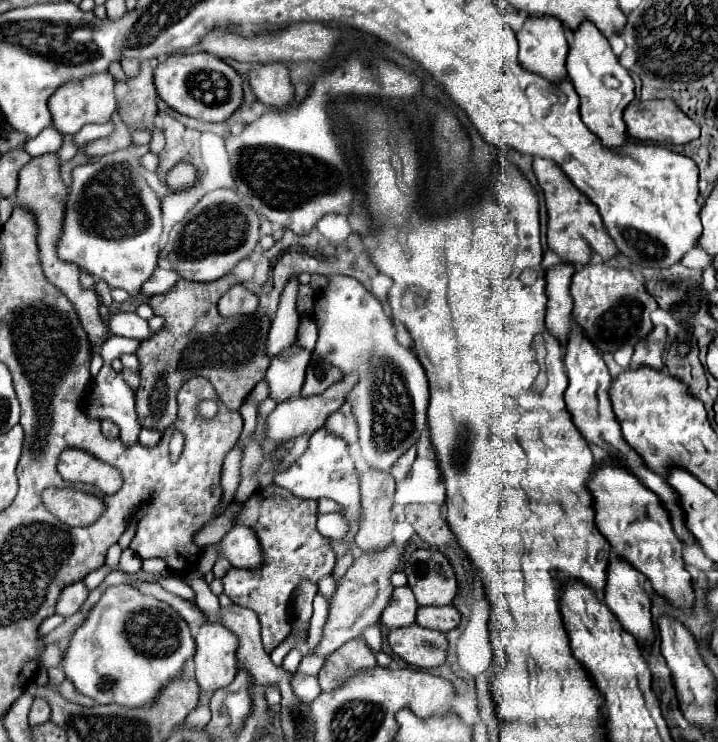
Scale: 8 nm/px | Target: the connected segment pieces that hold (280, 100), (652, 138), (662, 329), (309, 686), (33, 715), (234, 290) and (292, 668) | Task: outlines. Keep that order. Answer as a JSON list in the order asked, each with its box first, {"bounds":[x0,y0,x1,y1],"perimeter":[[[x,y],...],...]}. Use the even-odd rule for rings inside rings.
[{"bounds":[250,62,294,108],"perimeter":[[[280,62],[262,64],[250,72],[250,86],[256,98],[270,108],[286,108],[294,98],[294,86],[288,76],[288,68]]]},{"bounds":[624,100,700,144],"perimeter":[[[634,100],[624,110],[624,122],[628,128],[628,136],[638,142],[666,142],[666,144],[686,144],[700,136],[700,126],[684,116],[680,108],[672,100]]]},{"bounds":[630,326,668,370],"perimeter":[[[656,326],[644,340],[640,340],[634,346],[634,356],[630,362],[630,368],[640,368],[640,366],[650,366],[654,370],[662,368],[662,356],[666,352],[668,344],[668,330],[666,326]]]},{"bounds":[292,674,320,704],"perimeter":[[[294,674],[292,676],[292,690],[296,694],[296,698],[304,704],[312,704],[312,700],[316,696],[320,696],[320,684],[314,676],[304,676],[304,674]]]},{"bounds":[30,698,50,726],"perimeter":[[[36,698],[30,710],[30,726],[38,726],[38,724],[46,724],[50,720],[50,706],[46,700]]]},{"bounds":[218,284,258,316],"perimeter":[[[234,284],[218,302],[218,310],[222,316],[236,314],[252,314],[258,308],[258,298],[244,284]]]},{"bounds":[284,648,302,672],"perimeter":[[[294,648],[294,650],[290,650],[288,654],[286,654],[286,658],[284,658],[284,670],[286,672],[296,672],[296,668],[298,668],[298,664],[300,664],[300,660],[302,660],[302,652],[298,650],[298,648]]]}]

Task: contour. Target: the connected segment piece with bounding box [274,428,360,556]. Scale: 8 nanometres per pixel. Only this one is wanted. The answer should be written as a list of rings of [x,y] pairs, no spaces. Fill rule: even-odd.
[[[324,428],[316,430],[310,436],[308,448],[306,452],[286,470],[278,470],[274,474],[274,482],[280,488],[286,488],[288,492],[292,492],[298,498],[310,498],[310,500],[320,500],[320,498],[330,498],[338,504],[344,506],[344,516],[350,522],[350,530],[344,536],[344,540],[348,540],[350,550],[358,556],[360,550],[354,544],[354,534],[358,530],[356,526],[356,516],[360,512],[360,490],[358,490],[358,472],[354,468],[354,460],[350,458],[348,452],[348,444],[344,440],[338,440],[336,436],[328,434]]]

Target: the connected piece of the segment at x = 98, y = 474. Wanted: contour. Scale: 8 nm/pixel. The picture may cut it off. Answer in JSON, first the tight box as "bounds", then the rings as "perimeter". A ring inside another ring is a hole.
{"bounds":[58,448,122,494],"perimeter":[[[68,448],[60,454],[58,472],[68,482],[96,484],[104,494],[114,494],[122,486],[122,476],[116,468],[78,448]]]}

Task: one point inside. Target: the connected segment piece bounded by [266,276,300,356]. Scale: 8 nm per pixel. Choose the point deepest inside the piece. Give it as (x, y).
(282, 335)

